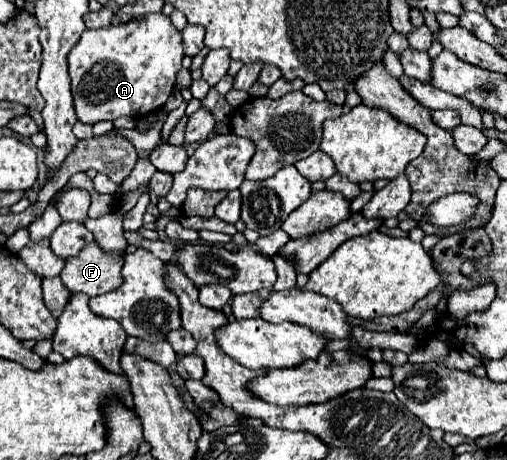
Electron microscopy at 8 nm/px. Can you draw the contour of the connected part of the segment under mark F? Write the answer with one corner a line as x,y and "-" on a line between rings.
88,243
76,257
66,259
60,273
70,293
96,297
122,285
122,257
104,253
96,243

